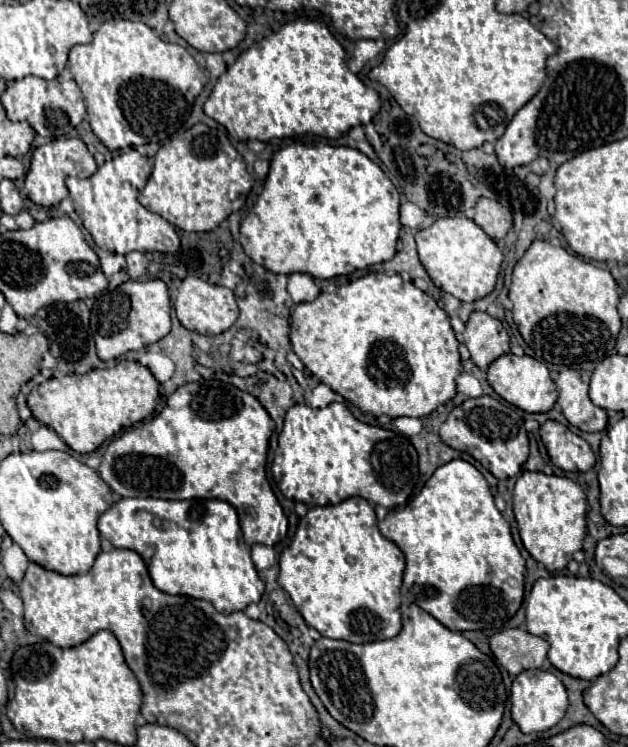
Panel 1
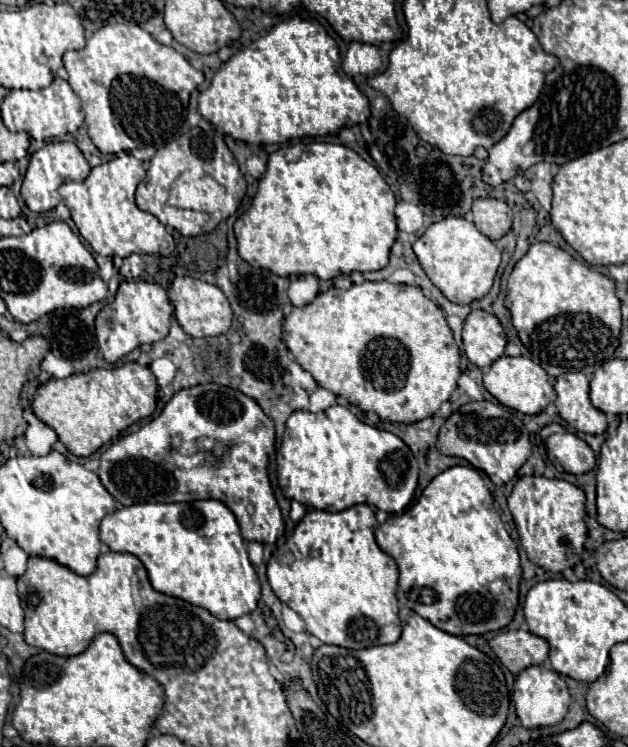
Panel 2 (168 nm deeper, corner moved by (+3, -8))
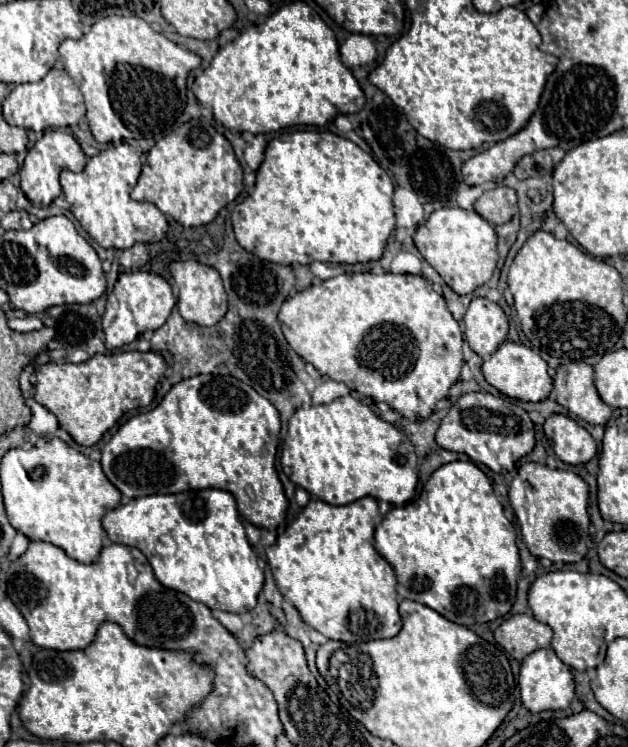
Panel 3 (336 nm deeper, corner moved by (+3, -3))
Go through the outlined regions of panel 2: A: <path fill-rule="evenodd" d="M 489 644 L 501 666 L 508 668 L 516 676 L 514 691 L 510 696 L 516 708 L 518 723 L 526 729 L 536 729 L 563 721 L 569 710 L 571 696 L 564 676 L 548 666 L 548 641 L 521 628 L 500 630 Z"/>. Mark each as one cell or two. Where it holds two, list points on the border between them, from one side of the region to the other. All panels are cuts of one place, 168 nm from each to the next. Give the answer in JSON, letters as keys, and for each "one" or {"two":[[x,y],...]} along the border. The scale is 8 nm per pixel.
{"A":{"two":[[547,663],[530,664],[517,676]]}}

